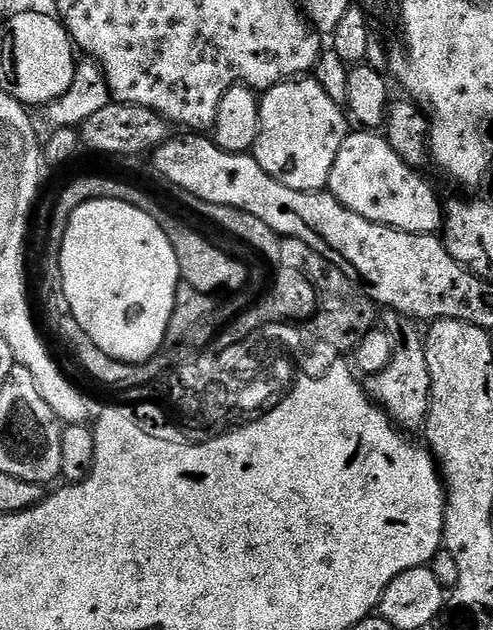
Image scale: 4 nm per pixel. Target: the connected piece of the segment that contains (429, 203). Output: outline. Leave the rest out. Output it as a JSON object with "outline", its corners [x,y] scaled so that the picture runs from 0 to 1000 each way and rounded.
{"outline":[[[710,210],[698,229],[690,229],[690,241],[682,241],[665,305],[698,330],[738,343],[738,349],[826,365],[830,371],[876,371],[899,357],[901,327],[888,322],[886,305],[848,275],[787,230],[773,211]]]}

